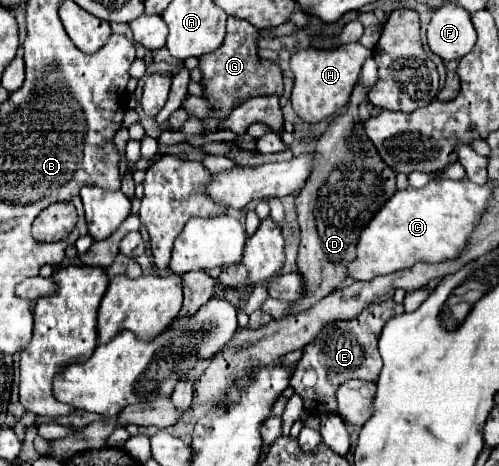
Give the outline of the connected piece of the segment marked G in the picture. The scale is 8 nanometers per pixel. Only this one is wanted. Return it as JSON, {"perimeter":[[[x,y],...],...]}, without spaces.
{"perimeter":[[[229,17],[223,45],[213,53],[199,57],[199,69],[203,73],[201,85],[205,89],[205,99],[209,99],[211,107],[215,109],[211,117],[203,119],[203,125],[207,127],[207,131],[215,131],[219,127],[219,119],[229,115],[231,103],[235,99],[241,99],[241,97],[247,99],[247,97],[259,97],[259,95],[283,95],[283,75],[279,65],[261,65],[261,59],[257,55],[259,51],[257,41],[261,39],[261,31],[267,31],[267,29],[257,29],[249,21]]]}

